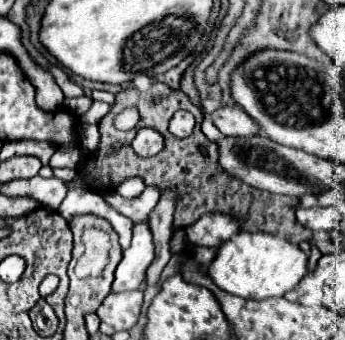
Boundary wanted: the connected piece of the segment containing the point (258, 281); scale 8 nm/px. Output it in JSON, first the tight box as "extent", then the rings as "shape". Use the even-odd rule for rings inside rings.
{"extent":[209,231,307,301],"shape":[[[243,231],[219,247],[215,261],[209,265],[209,275],[223,291],[261,301],[285,297],[285,293],[293,291],[307,275],[307,261],[307,255],[297,245],[291,245],[279,235]]]}

